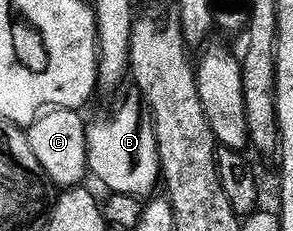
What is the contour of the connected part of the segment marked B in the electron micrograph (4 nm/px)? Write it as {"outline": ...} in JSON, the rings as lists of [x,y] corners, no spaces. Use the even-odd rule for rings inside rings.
{"outline":[[[130,91],[119,103],[114,118],[92,133],[92,140],[88,145],[88,169],[107,185],[110,193],[143,195],[154,184],[159,184],[156,135],[144,112],[144,102],[137,92]]]}

